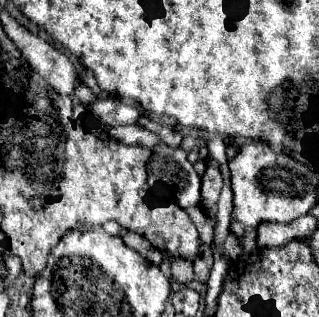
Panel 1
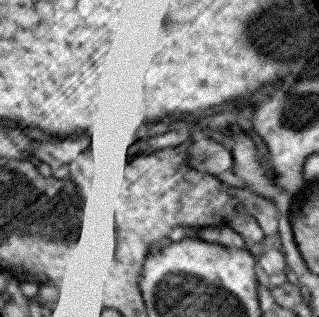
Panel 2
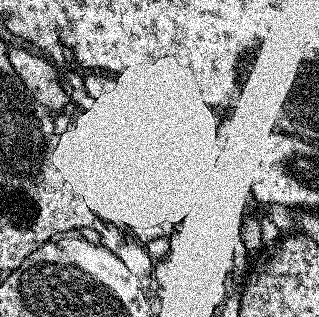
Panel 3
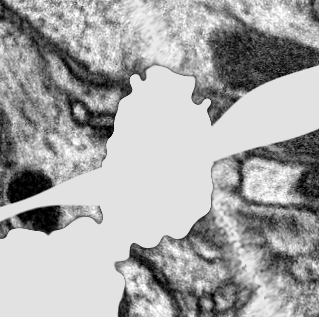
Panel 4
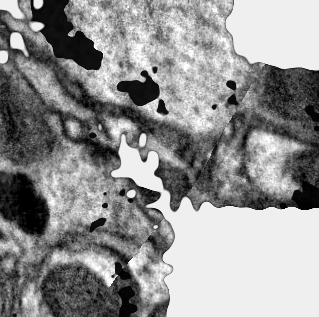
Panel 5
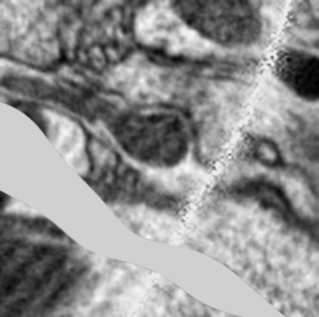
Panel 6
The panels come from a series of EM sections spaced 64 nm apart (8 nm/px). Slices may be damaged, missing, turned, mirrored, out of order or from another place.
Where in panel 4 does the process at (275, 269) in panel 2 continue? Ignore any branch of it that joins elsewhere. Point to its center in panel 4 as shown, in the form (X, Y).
(187, 303)

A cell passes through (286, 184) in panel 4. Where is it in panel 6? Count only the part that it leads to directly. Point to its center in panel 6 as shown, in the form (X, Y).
(60, 140)

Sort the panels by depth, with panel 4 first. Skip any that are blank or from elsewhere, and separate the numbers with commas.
4, 6, 5, 3, 1, 2

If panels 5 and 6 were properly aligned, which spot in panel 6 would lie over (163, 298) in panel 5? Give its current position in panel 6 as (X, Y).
(142, 7)

